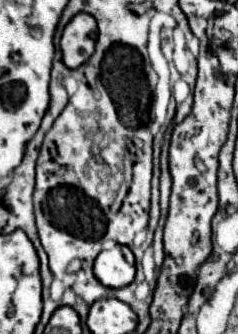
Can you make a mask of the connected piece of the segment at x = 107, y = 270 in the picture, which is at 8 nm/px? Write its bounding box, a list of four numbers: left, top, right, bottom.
[95,244,135,288]

